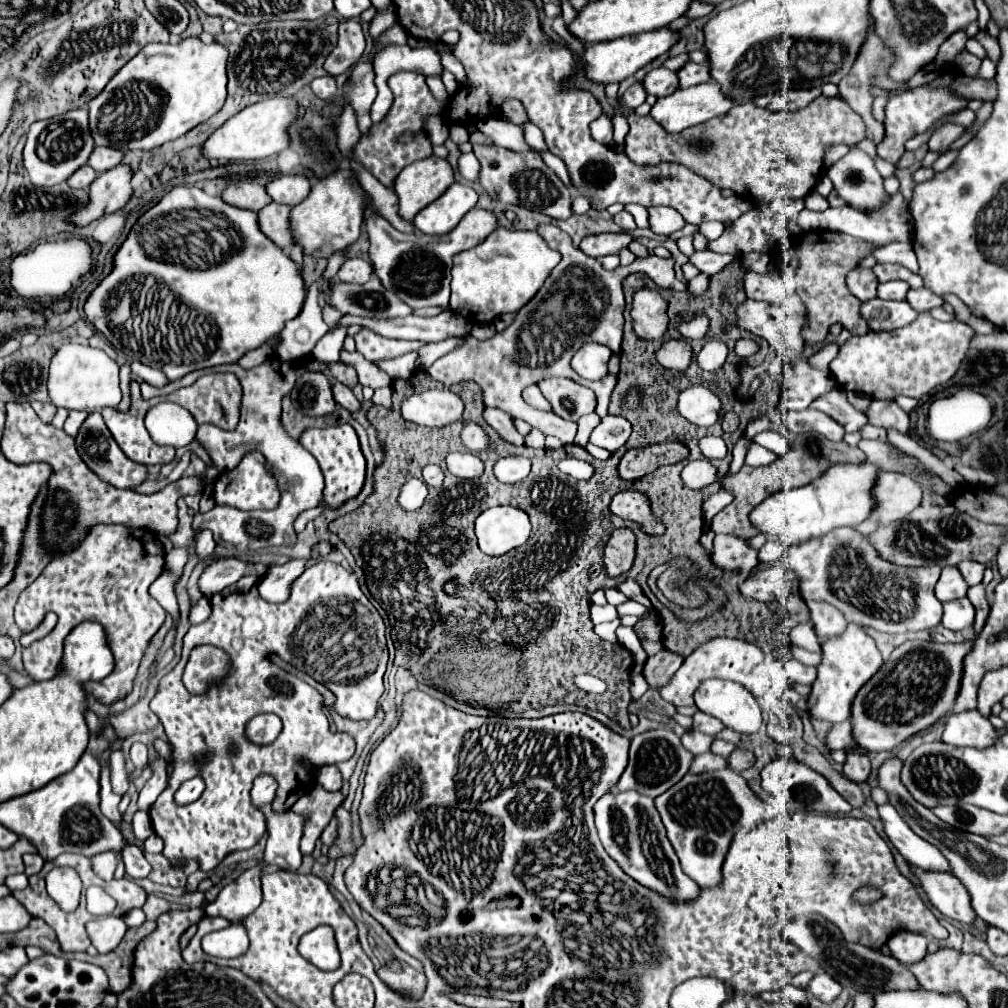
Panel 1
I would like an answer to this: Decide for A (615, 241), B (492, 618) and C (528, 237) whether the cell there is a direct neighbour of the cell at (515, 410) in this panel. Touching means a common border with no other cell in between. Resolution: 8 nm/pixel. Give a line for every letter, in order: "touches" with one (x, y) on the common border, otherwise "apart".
A: touches (587, 253)
B: touches (622, 336)
C: touches (551, 269)

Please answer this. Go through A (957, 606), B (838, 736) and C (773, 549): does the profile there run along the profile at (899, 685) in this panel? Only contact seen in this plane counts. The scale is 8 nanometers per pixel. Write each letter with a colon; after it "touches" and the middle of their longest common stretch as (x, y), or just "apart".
A: touches (974, 609)
B: touches (852, 735)
C: apart

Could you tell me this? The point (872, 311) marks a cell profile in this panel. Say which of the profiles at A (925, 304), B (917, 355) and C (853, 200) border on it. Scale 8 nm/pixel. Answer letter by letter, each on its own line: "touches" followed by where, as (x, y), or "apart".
A: touches (912, 306)
B: touches (896, 328)
C: apart

